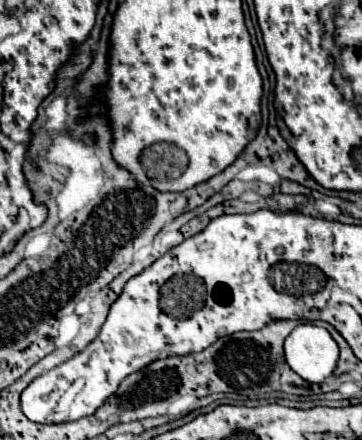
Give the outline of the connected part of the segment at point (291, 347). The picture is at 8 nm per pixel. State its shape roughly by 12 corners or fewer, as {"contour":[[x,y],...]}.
{"contour":[[296,326],[288,366],[318,384],[332,376],[338,344],[326,328]]}

